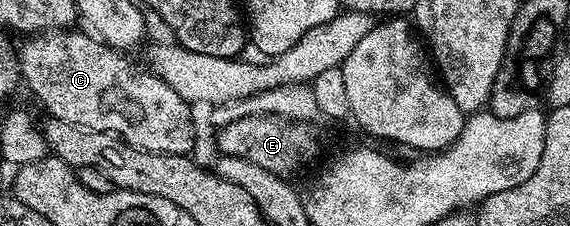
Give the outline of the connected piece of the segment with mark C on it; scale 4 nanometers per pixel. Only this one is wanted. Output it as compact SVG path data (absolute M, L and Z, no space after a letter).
M47 30L44 34L30 35L24 41L27 43L18 47L22 81L48 110L46 113L93 132L112 134L141 151L192 153L195 144L192 105L154 74L138 74L120 51L80 30Z

